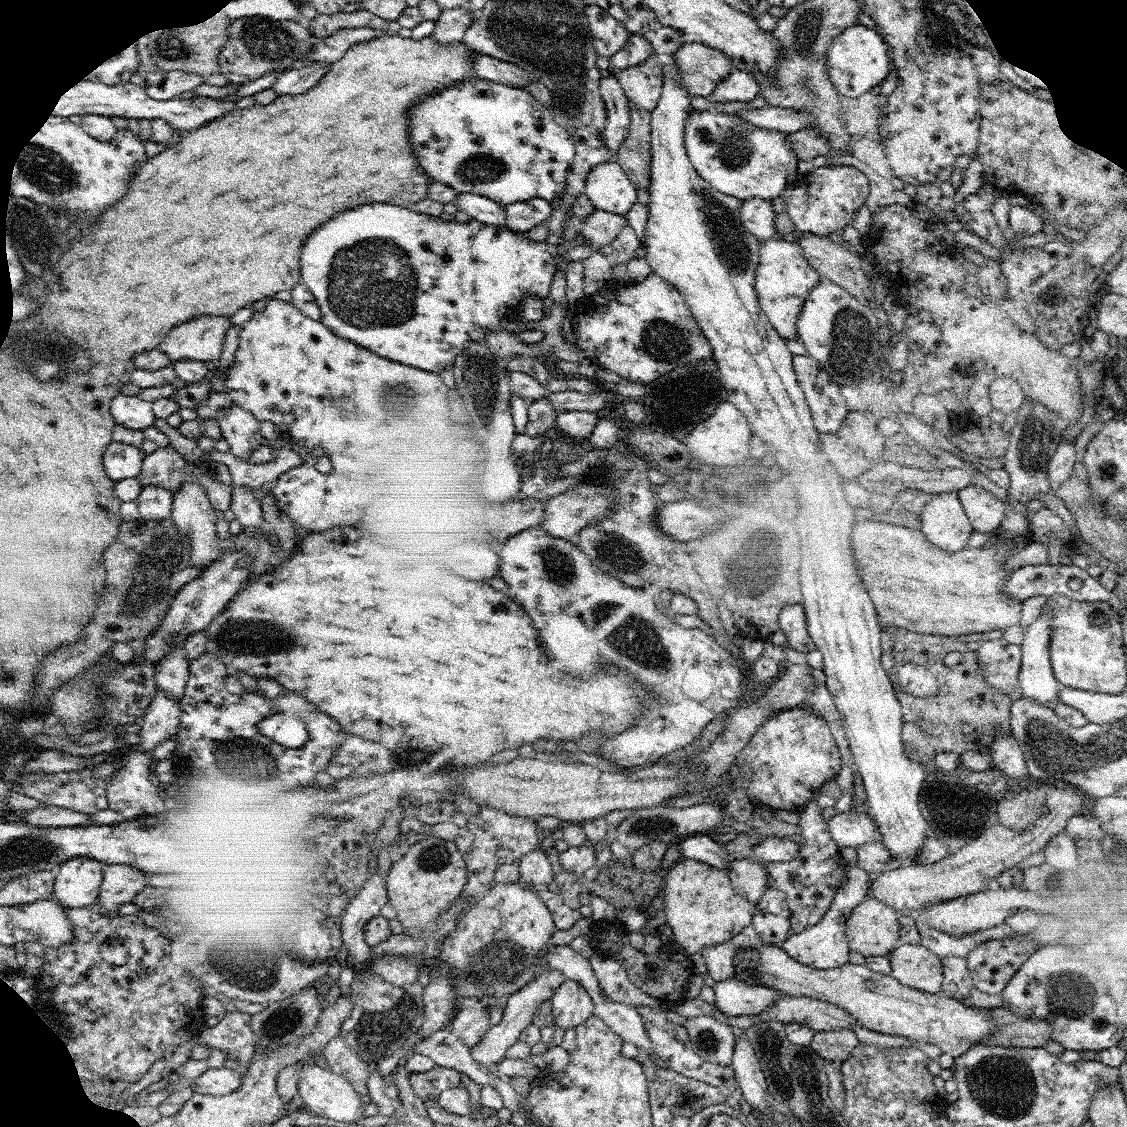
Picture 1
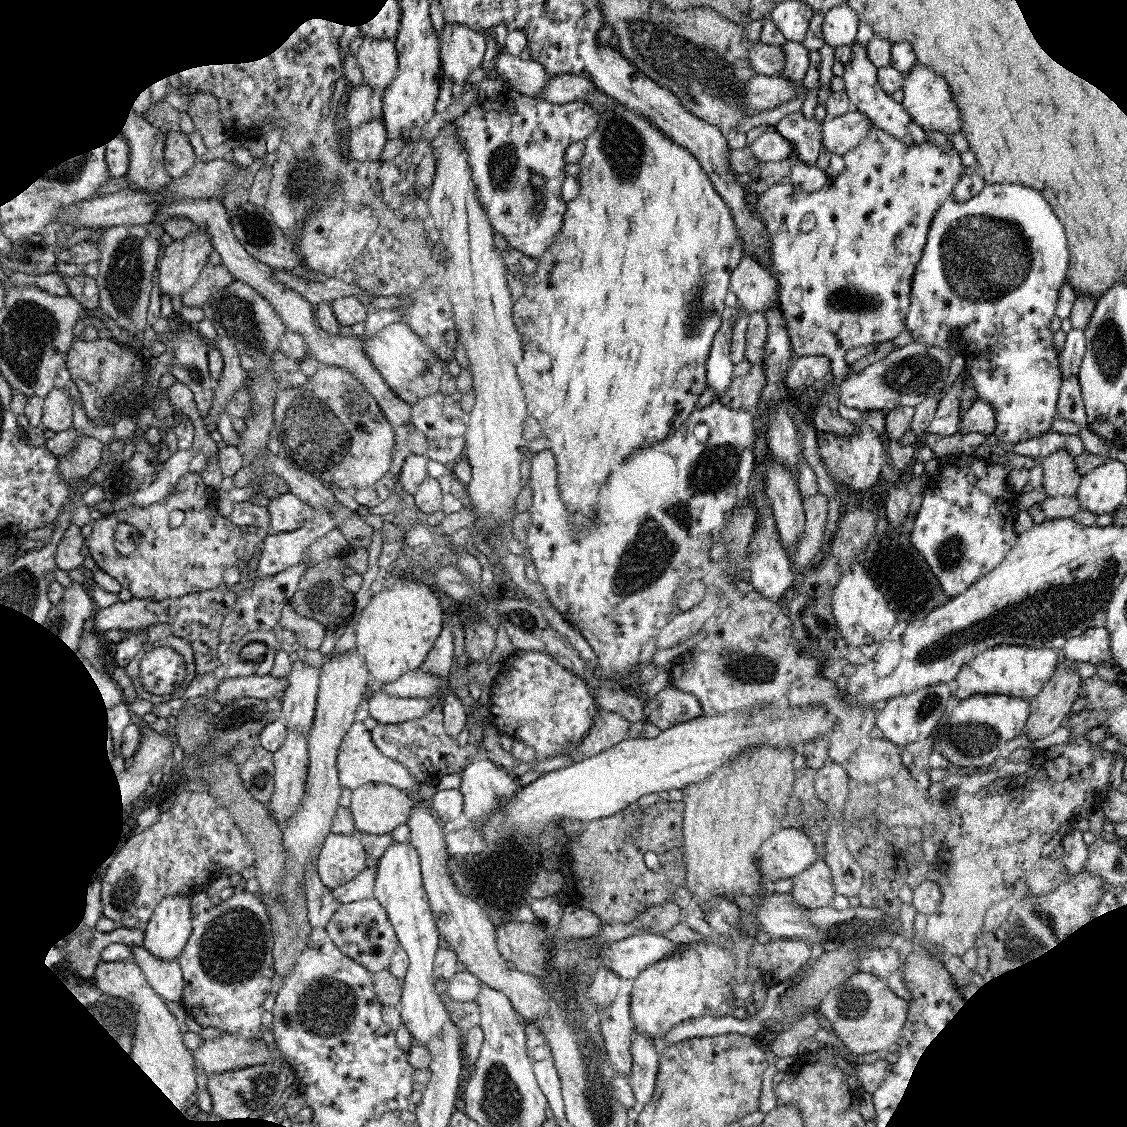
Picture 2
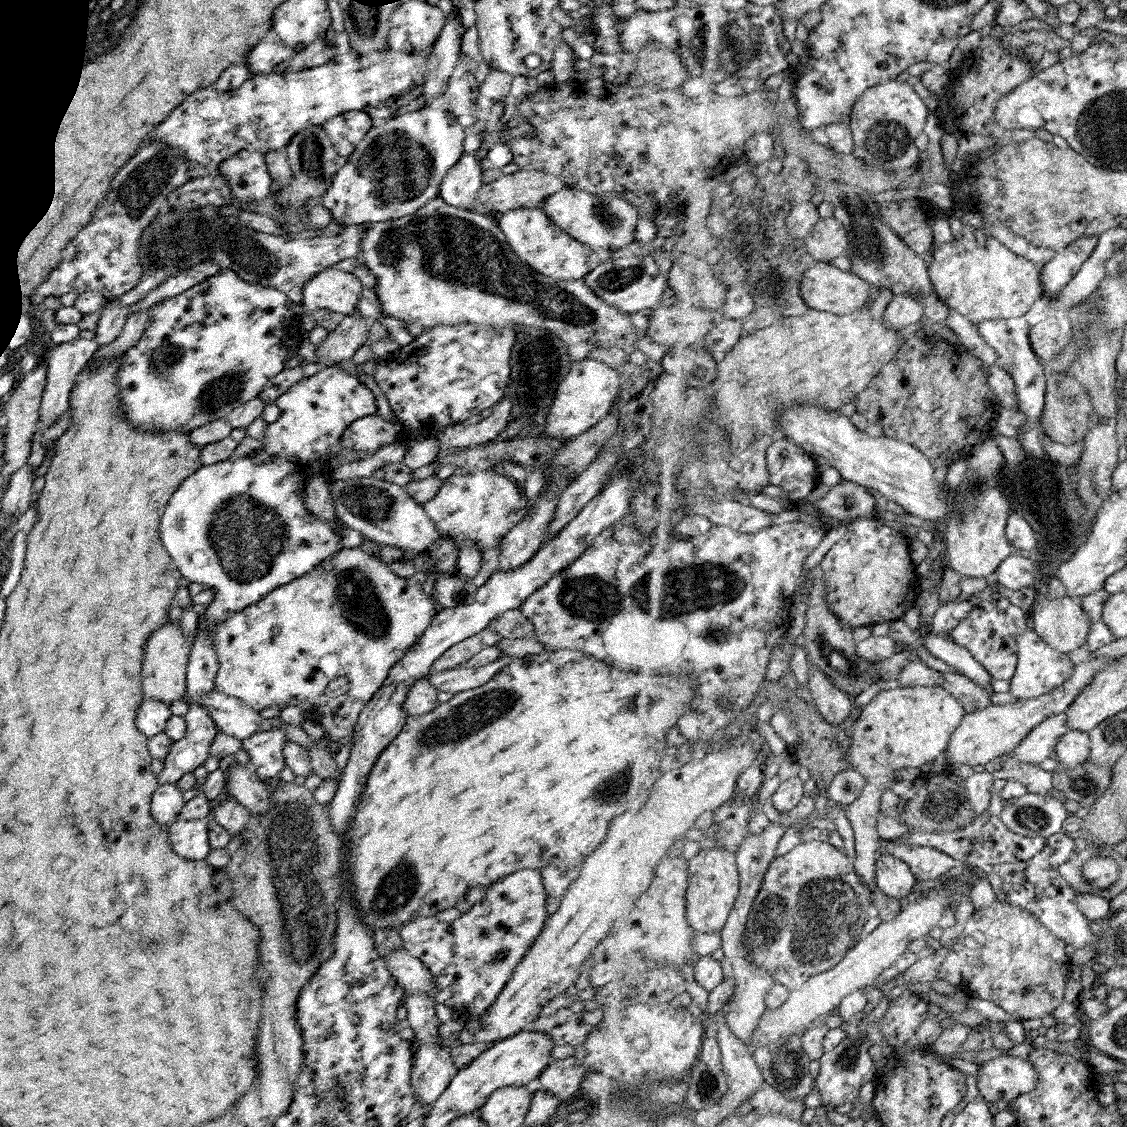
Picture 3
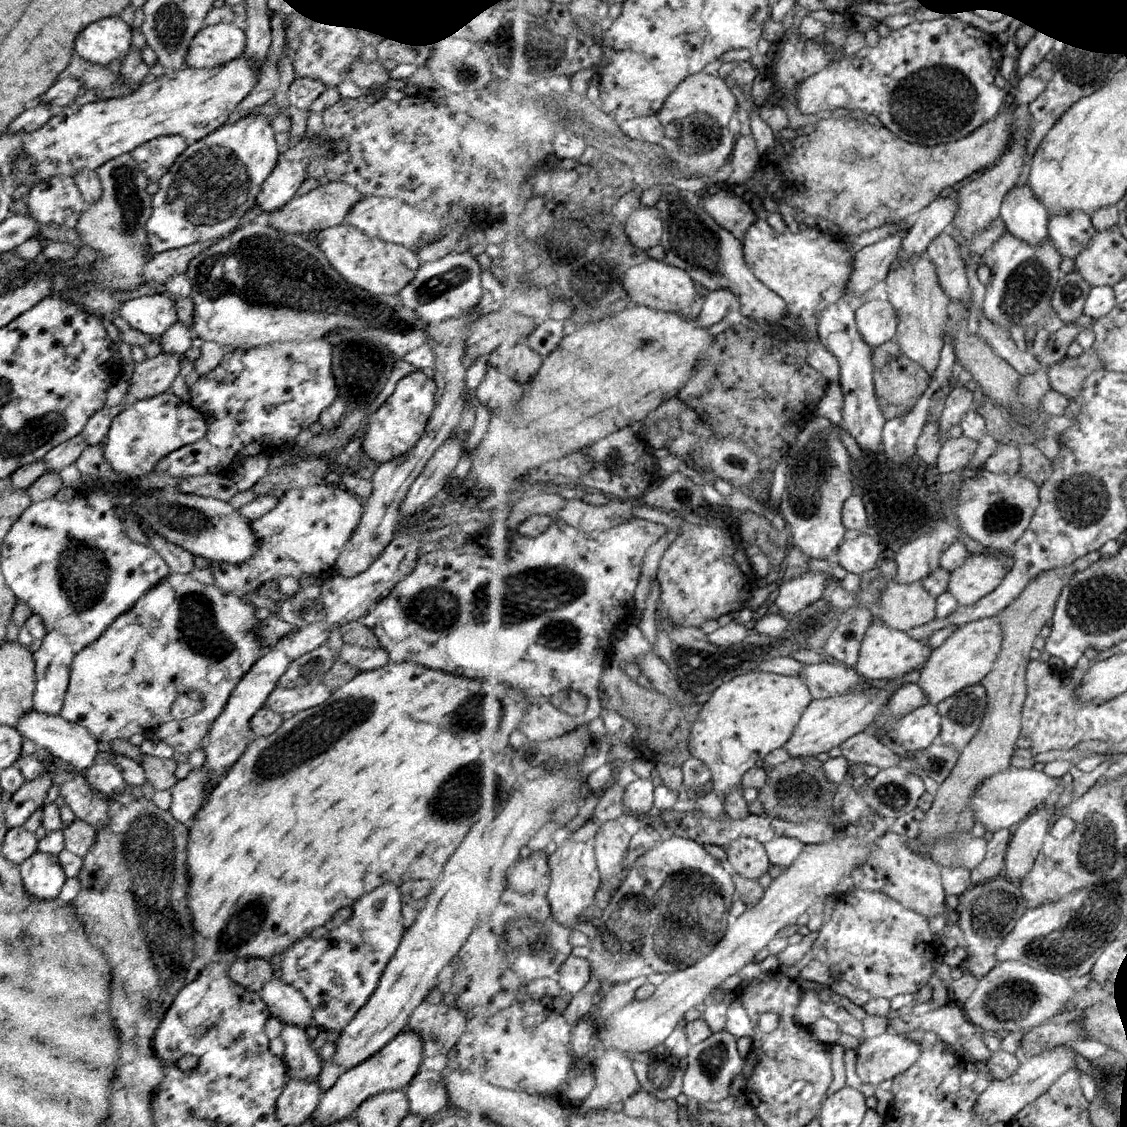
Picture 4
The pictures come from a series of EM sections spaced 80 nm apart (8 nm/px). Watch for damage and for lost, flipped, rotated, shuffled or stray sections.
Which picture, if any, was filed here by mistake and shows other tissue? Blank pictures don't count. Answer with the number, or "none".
none

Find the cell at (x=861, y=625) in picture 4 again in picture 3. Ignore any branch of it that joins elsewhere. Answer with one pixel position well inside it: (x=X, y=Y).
(x=992, y=632)

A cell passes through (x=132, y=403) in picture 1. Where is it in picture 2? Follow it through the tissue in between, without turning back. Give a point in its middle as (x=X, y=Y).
(x=840, y=25)

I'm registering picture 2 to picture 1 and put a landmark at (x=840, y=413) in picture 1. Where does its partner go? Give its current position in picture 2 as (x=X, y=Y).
(x=893, y=736)

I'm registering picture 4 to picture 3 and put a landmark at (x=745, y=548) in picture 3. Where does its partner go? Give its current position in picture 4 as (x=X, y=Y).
(x=583, y=547)

